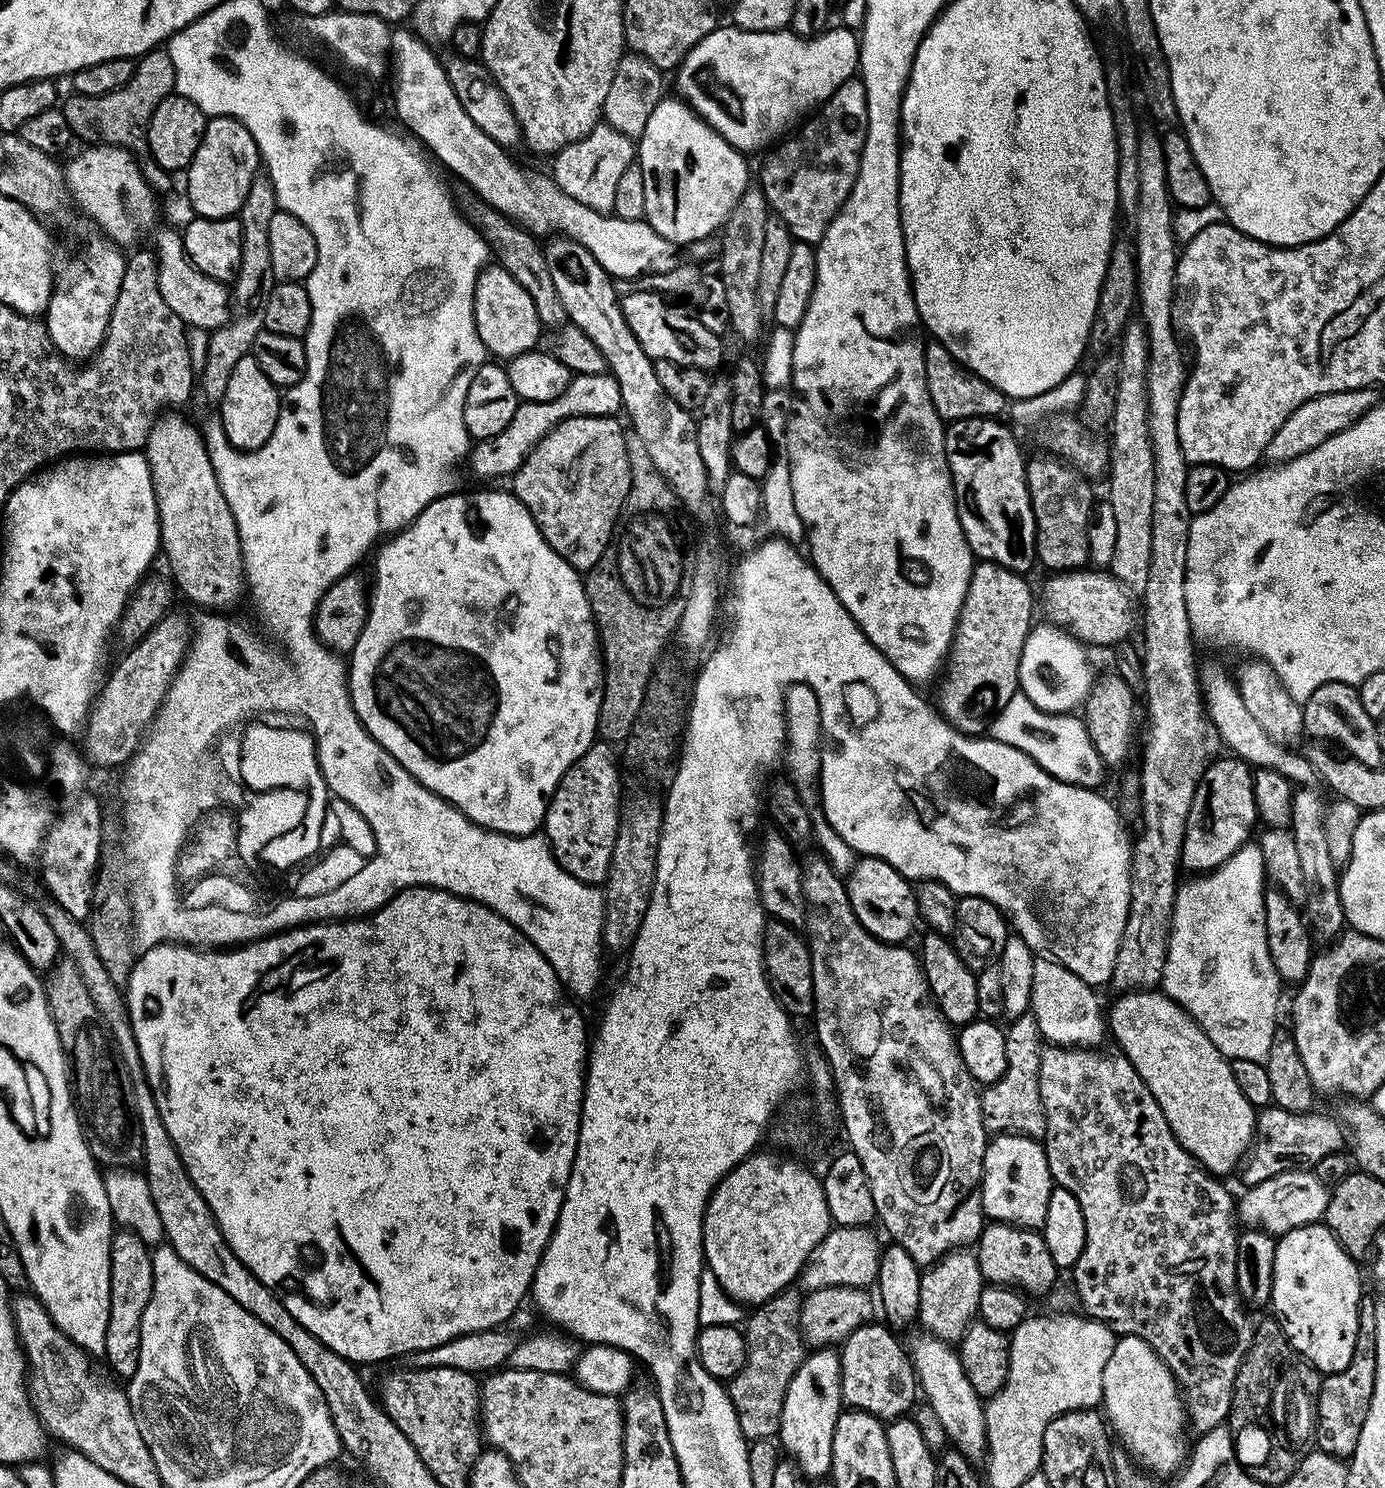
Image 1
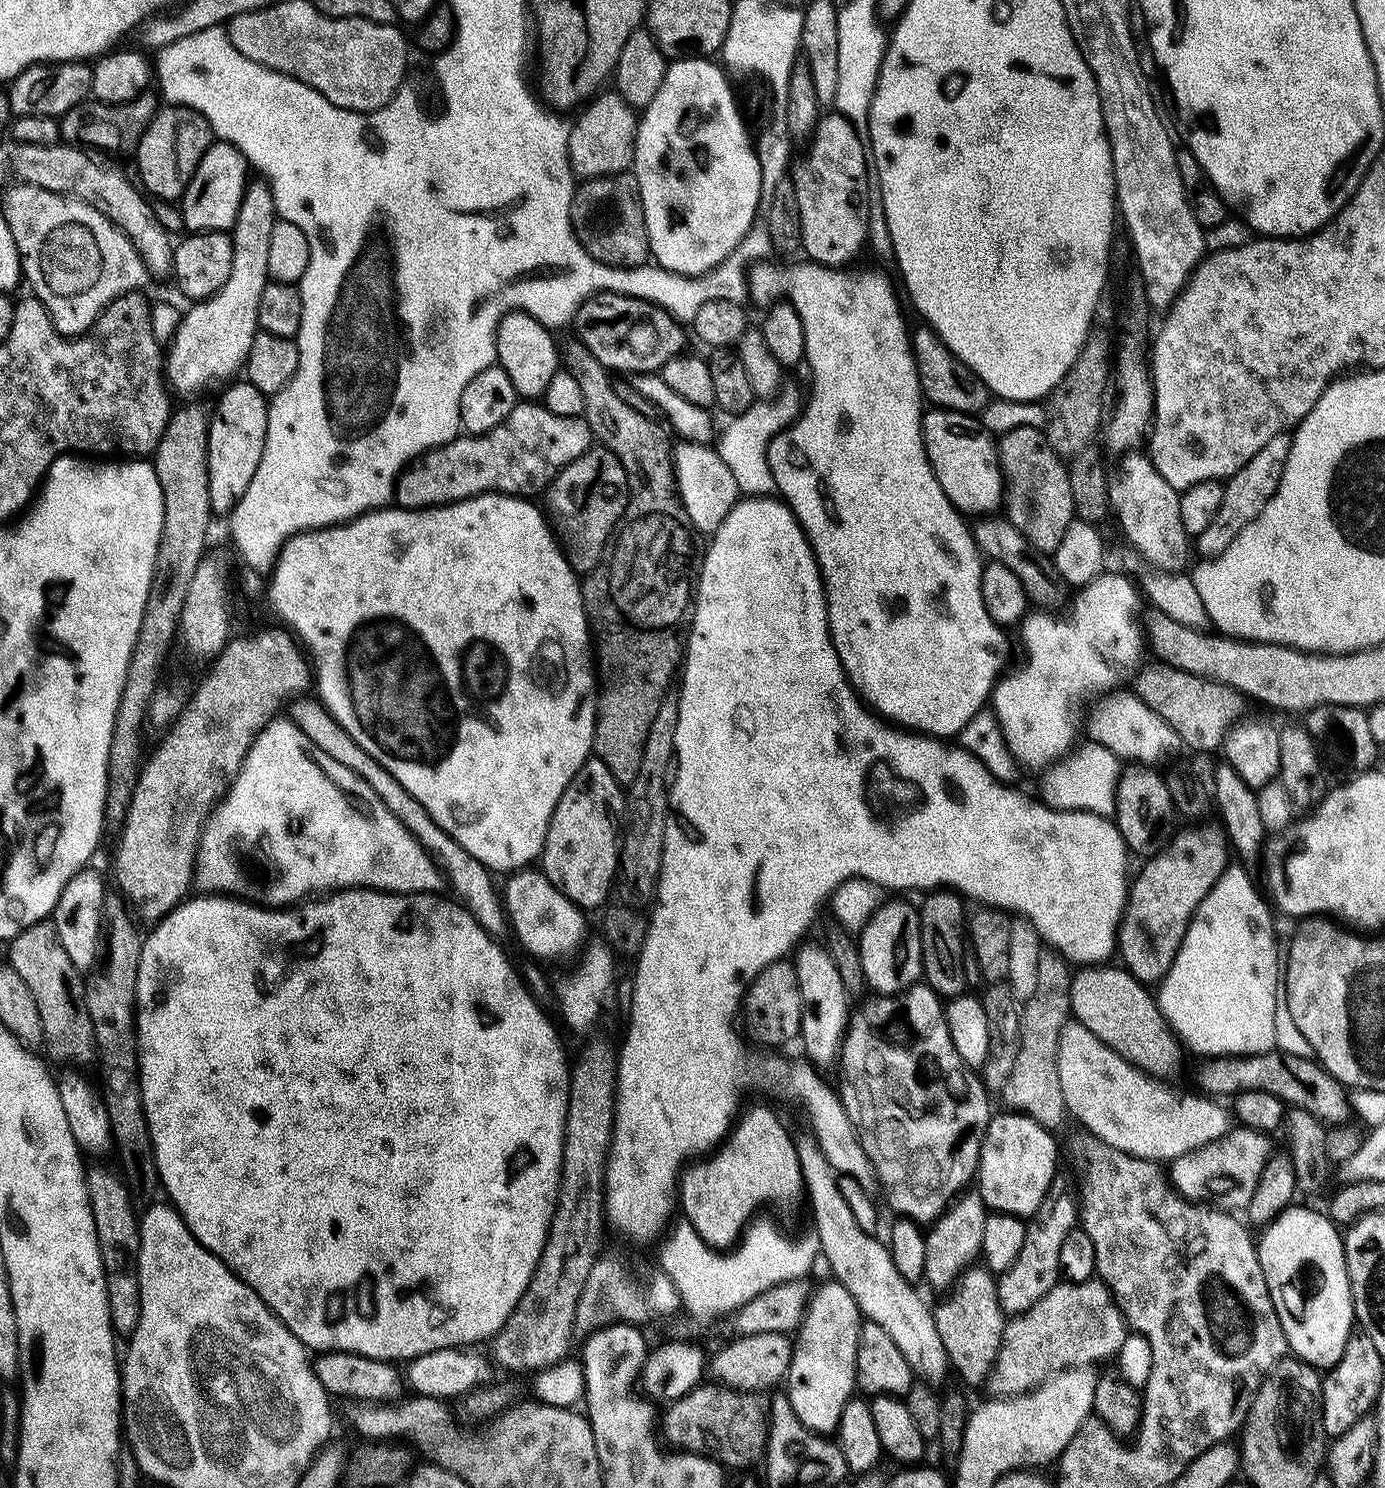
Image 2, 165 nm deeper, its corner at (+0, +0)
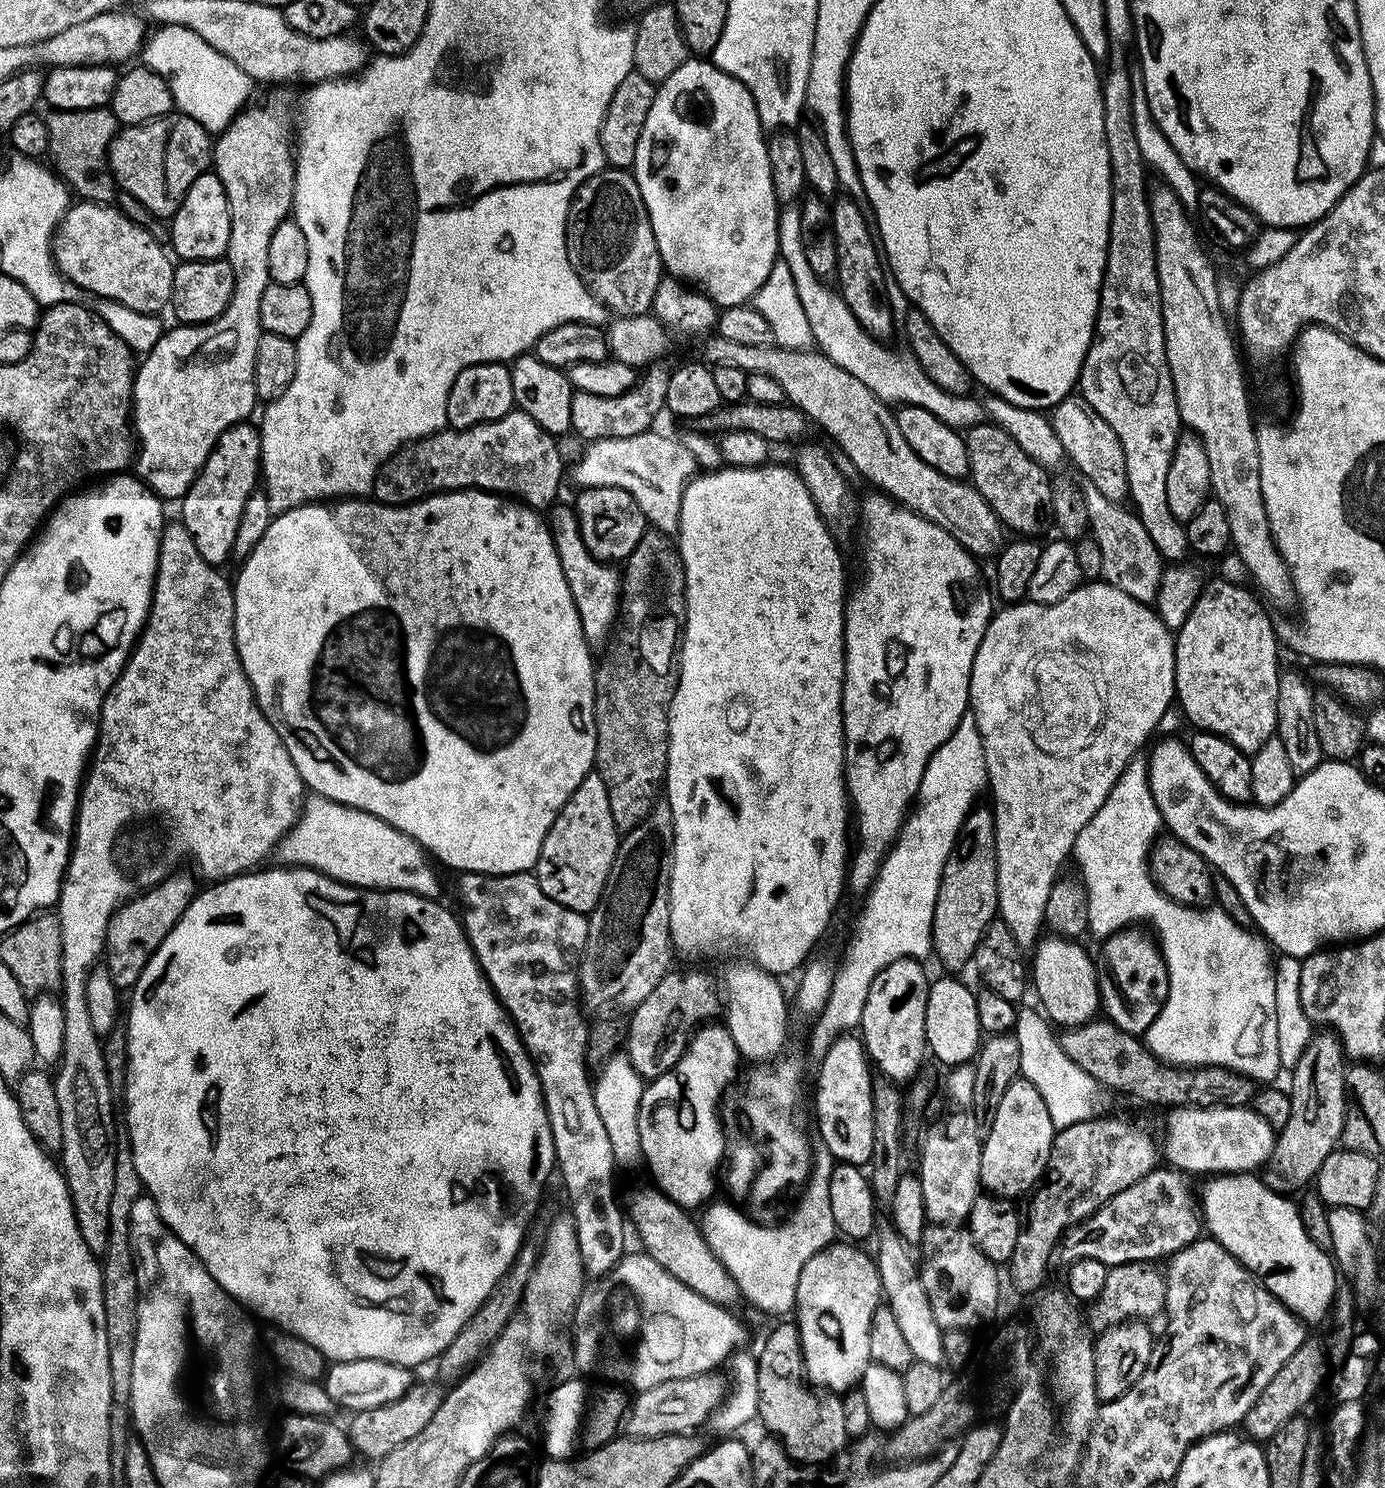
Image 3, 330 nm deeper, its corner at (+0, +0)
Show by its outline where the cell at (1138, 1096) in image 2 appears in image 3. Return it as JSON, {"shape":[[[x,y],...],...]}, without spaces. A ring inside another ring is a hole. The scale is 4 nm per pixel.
{"shape":[[[1177,1106],[1167,1114],[1168,1125],[1164,1128],[1164,1140],[1162,1136],[1162,1156],[1173,1169],[1185,1174],[1252,1174],[1267,1165],[1272,1156],[1272,1147],[1276,1145],[1277,1133],[1248,1106]]]}

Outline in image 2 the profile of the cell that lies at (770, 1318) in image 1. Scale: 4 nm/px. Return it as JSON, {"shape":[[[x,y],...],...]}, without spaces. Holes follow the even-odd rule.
{"shape":[[[701,1382],[696,1385],[694,1390],[690,1390],[680,1400],[673,1400],[667,1405],[668,1408],[662,1412],[662,1436],[665,1441],[669,1440],[669,1445],[679,1446],[681,1449],[694,1452],[697,1454],[707,1454],[709,1457],[715,1458],[717,1461],[723,1462],[729,1469],[732,1470],[748,1470],[753,1466],[751,1464],[759,1465],[765,1457],[768,1442],[768,1420],[769,1420],[769,1397],[764,1392],[749,1392],[738,1388],[725,1388],[719,1382]]]}

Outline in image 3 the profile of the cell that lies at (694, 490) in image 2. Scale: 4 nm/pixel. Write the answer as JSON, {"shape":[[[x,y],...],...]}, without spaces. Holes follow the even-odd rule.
{"shape":[[[656,431],[634,434],[630,438],[591,441],[572,472],[572,480],[580,484],[576,486],[581,489],[618,486],[626,490],[638,502],[653,529],[675,533],[684,487],[697,475],[698,465],[679,439],[672,437],[671,440]]]}

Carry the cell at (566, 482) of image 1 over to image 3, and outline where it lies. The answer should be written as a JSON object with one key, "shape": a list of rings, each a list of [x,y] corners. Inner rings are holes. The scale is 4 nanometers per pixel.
{"shape":[[[598,486],[577,491],[574,507],[582,542],[594,558],[605,562],[623,562],[638,545],[645,543],[644,531],[649,531],[648,519],[638,502],[618,486]]]}

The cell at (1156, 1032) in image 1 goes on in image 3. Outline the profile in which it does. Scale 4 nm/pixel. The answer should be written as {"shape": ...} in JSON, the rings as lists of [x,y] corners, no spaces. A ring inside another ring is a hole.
{"shape":[[[1055,934],[1045,935],[1030,956],[1030,980],[1045,1014],[1065,1029],[1085,1024],[1101,1011],[1096,965],[1080,942]]]}

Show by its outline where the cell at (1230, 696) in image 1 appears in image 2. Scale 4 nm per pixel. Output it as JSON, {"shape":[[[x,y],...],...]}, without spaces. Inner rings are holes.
{"shape":[[[1133,450],[1119,457],[1120,465],[1116,473],[1111,473],[1108,482],[1108,506],[1111,515],[1116,516],[1124,536],[1133,544],[1135,555],[1145,565],[1158,571],[1183,573],[1189,567],[1188,550],[1190,554],[1190,537],[1186,534],[1186,526],[1182,526],[1182,506],[1180,505],[1180,492],[1158,474],[1158,470],[1151,459],[1143,451]]]}

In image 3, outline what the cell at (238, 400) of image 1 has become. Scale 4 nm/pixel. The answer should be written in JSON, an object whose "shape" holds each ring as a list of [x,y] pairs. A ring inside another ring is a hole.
{"shape":[[[252,422],[230,426],[220,435],[188,493],[178,504],[179,519],[186,530],[190,530],[190,538],[194,538],[194,546],[198,546],[198,554],[202,554],[206,562],[224,566],[230,560],[242,506],[246,506],[246,498],[257,491],[261,476],[259,427]]]}

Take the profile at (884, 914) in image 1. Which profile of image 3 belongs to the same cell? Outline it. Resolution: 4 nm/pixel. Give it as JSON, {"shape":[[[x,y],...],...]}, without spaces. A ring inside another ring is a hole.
{"shape":[[[918,960],[890,962],[874,978],[870,994],[866,994],[866,1007],[862,1009],[858,1032],[868,1059],[879,1075],[895,1082],[911,1081],[926,1057],[926,998],[930,976],[924,973],[924,967]]]}

